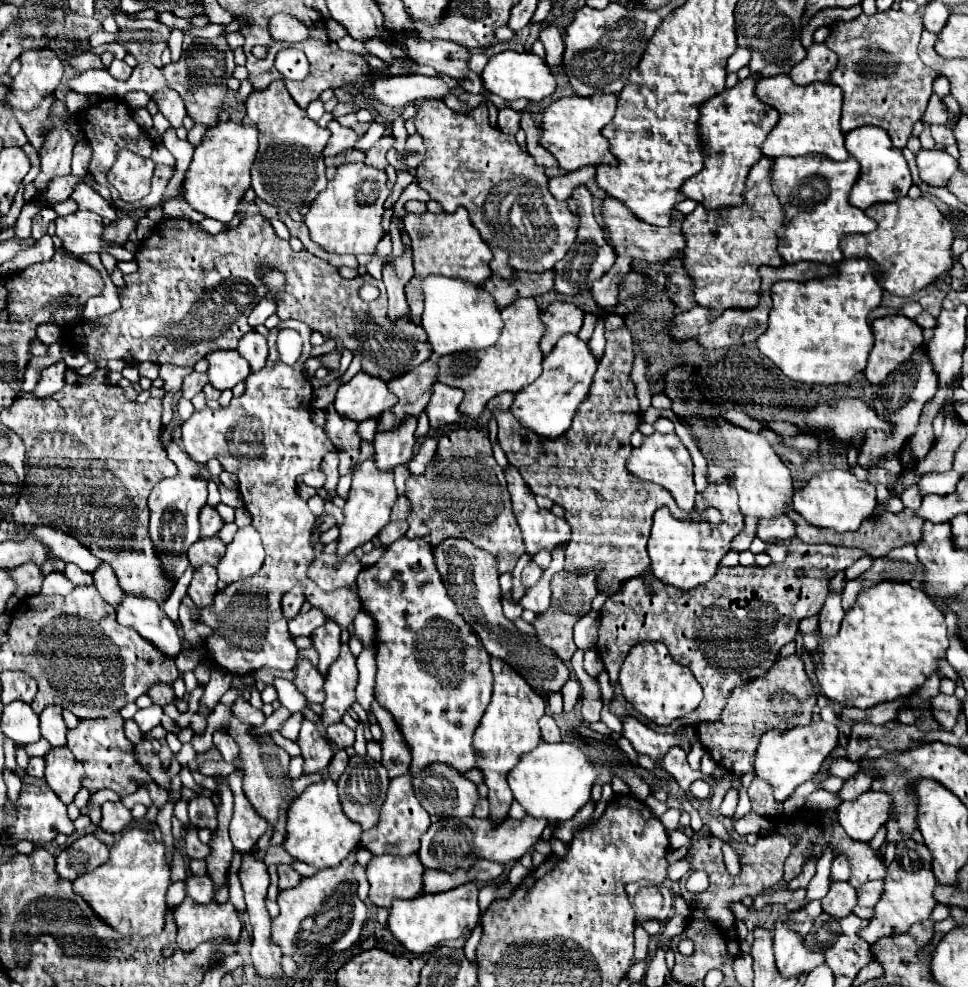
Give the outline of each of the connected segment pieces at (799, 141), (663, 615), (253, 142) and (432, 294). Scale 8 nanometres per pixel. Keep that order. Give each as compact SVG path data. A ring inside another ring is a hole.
M773 76L773 78L761 78L755 84L755 96L775 108L779 112L779 122L769 132L767 140L761 144L761 154L769 158L779 156L805 156L805 154L821 154L831 160L847 160L849 152L845 148L845 136L839 128L841 118L841 88L829 84L829 82L817 82L809 84L807 88L801 88L793 84L787 76Z
M795 538L791 540L787 558L781 564L769 564L767 568L737 566L731 572L719 572L713 576L713 580L689 592L677 592L677 588L669 588L653 578L625 582L621 592L607 598L605 606L601 608L597 642L597 652L605 664L611 686L615 688L613 698L609 700L611 714L617 718L637 716L629 702L615 698L623 696L617 678L629 650L637 642L649 640L663 642L675 662L691 668L693 676L703 686L705 698L697 710L669 726L657 726L649 720L647 726L657 732L675 732L681 724L697 726L701 722L719 722L721 712L725 710L725 698L737 686L743 686L769 672L769 668L779 658L777 654L781 646L795 638L799 620L819 614L829 592L829 580L839 570L849 568L861 556L863 552L857 552L857 548L838 549L830 544L809 545ZM717 584L721 590L717 590ZM779 590L781 598L777 598ZM747 630L759 634L765 642L747 642Z
M219 122L207 128L201 144L195 148L193 160L183 180L183 200L205 218L229 222L235 216L239 200L251 186L251 166L257 156L257 130L235 122Z
M427 276L421 288L425 296L423 328L437 356L489 348L499 340L503 320L493 296L487 290L467 280L445 276Z

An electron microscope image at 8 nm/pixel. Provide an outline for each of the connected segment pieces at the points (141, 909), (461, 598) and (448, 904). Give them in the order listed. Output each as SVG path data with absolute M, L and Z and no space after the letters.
M127 828L111 846L109 860L101 868L79 876L73 882L73 890L93 908L93 912L105 924L109 924L121 936L147 938L153 934L161 934L163 930L163 918L167 912L165 894L169 884L171 866L165 860L163 842L149 844L145 840L145 830Z
M445 540L441 548L435 548L433 556L449 598L455 602L461 618L481 638L489 656L509 664L535 692L559 692L569 680L569 668L561 658L553 654L551 648L543 646L535 636L519 632L515 624L505 618L501 608L499 574L493 556L481 552L479 548L473 548L473 544L467 540Z
M467 882L465 886L447 890L443 894L419 894L413 900L393 900L389 908L387 928L391 930L393 938L413 954L423 954L435 946L463 948L479 920L477 894L479 888Z

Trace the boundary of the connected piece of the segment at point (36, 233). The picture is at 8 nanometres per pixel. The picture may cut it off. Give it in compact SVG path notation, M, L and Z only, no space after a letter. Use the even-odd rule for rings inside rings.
M52 208L46 209L45 212L38 212L36 218L34 218L32 222L33 232L31 232L31 238L41 240L41 238L47 234L47 226L49 226L49 222L54 221L56 218L57 214Z

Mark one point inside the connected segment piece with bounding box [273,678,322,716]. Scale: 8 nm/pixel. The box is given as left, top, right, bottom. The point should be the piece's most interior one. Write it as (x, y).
(289, 696)

